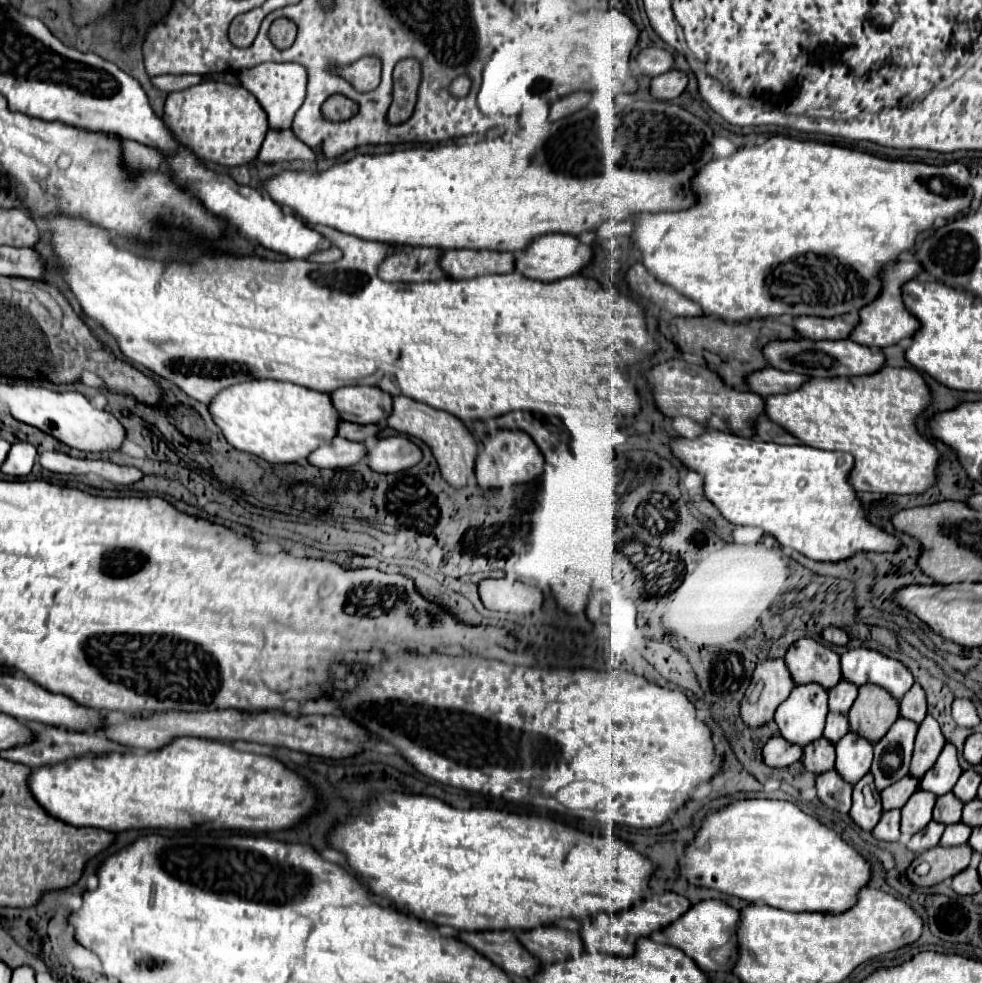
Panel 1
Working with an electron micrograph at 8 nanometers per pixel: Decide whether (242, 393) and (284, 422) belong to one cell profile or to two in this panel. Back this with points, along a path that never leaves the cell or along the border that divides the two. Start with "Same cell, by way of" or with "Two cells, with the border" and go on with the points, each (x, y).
Same cell, by way of (265, 422)

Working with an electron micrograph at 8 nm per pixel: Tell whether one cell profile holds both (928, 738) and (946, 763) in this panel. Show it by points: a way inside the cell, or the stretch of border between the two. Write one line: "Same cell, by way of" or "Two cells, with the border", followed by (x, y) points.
Two cells, with the border (920, 780), (929, 768), (933, 768), (946, 742)

